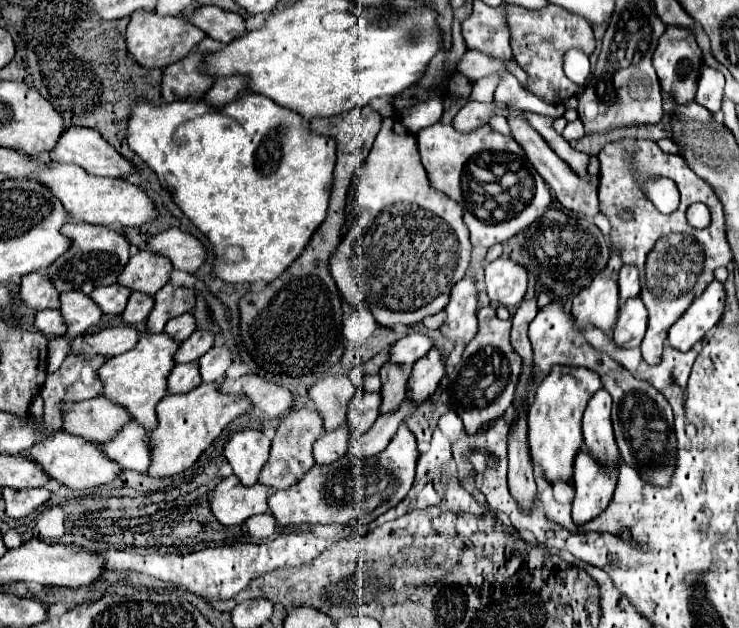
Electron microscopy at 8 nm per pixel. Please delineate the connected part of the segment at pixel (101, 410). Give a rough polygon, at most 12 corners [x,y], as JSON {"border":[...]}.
{"border":[[99,395],[65,407],[65,431],[91,443],[131,423]]}

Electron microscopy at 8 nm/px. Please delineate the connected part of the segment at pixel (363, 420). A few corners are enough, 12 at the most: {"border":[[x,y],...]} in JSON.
{"border":[[381,391],[349,403],[351,433],[365,433],[379,417]]}

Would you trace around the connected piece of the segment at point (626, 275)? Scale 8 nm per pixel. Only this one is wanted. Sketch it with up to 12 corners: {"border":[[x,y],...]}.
{"border":[[623,265],[619,271],[619,297],[637,297],[639,269]]}

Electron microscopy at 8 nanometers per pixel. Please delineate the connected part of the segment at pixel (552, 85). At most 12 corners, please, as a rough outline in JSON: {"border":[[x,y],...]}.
{"border":[[509,5],[515,61],[547,103],[577,95],[563,53],[596,47],[591,25],[557,5]]}

